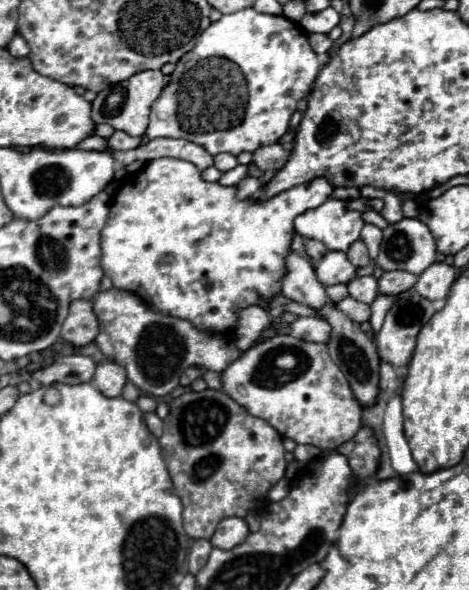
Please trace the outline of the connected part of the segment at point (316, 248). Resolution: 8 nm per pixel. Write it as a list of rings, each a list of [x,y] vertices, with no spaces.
[[[307,239],[307,241],[305,241],[305,247],[307,247],[307,255],[309,255],[313,261],[319,261],[325,253],[329,253],[329,249],[327,249],[321,241],[315,241],[315,239]]]

